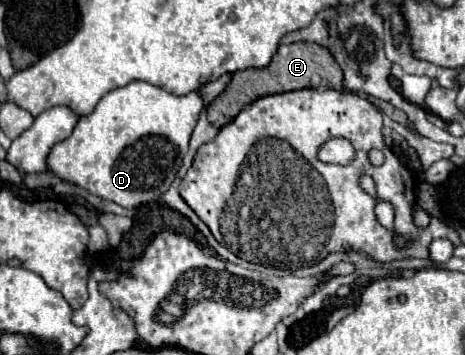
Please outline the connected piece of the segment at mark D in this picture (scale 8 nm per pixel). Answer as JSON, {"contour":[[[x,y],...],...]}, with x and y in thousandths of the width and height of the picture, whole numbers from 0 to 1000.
{"contour":[[[305,225],[280,231],[232,259],[194,321],[172,327],[155,383],[108,423],[103,479],[262,586],[314,580],[374,513],[434,299],[426,254],[378,270]]]}

